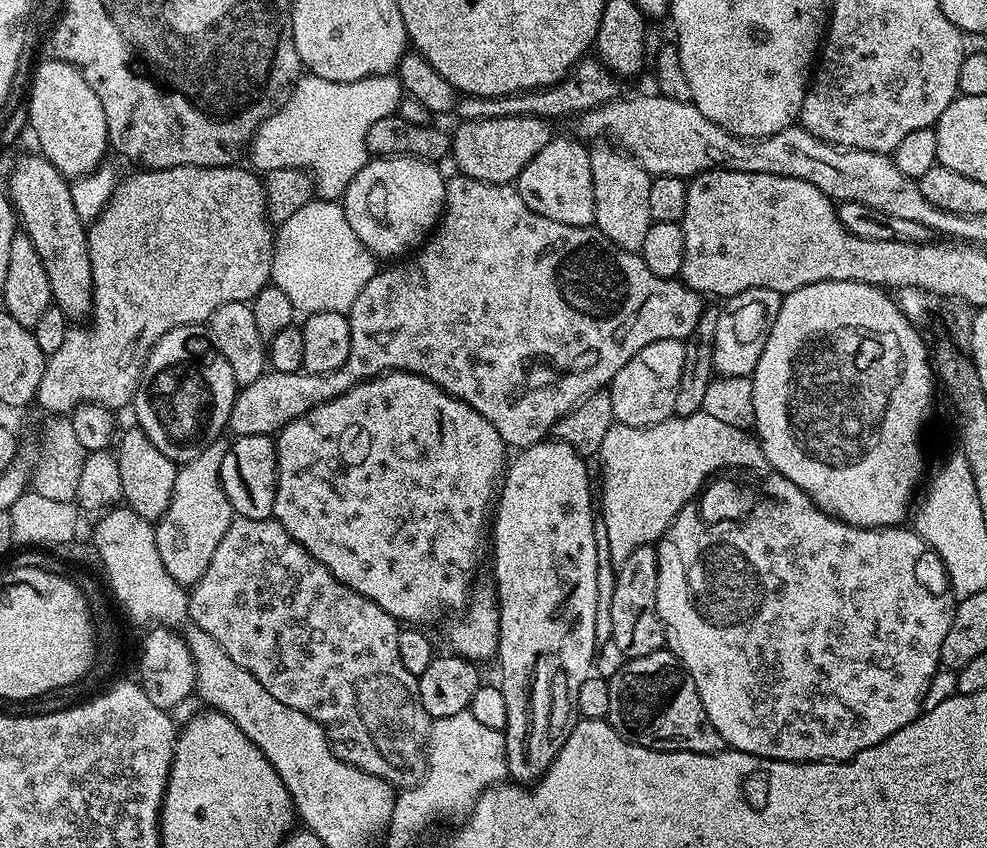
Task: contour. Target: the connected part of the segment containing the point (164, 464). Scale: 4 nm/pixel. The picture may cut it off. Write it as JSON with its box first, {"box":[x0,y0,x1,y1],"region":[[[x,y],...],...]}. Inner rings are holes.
{"box":[114,426,177,522],"region":[[[131,426],[119,433],[114,452],[121,479],[122,500],[134,514],[151,522],[158,521],[166,514],[166,506],[170,506],[170,494],[174,494],[174,478],[177,461],[166,458],[139,426]]]}

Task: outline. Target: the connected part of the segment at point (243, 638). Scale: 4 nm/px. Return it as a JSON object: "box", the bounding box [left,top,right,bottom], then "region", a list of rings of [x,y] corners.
{"box":[188,518,430,790],"region":[[[274,518],[233,519],[226,534],[222,534],[222,542],[218,542],[218,550],[214,550],[214,558],[210,558],[210,566],[206,566],[202,578],[198,578],[198,582],[191,585],[188,592],[188,618],[191,623],[206,630],[206,634],[210,634],[210,638],[214,638],[214,642],[218,642],[218,646],[222,646],[222,650],[226,650],[226,654],[230,654],[230,658],[234,658],[234,662],[242,666],[242,670],[254,674],[254,678],[258,678],[258,682],[262,682],[262,686],[266,686],[266,690],[270,690],[270,694],[274,694],[278,702],[283,702],[293,710],[302,710],[302,714],[314,718],[314,722],[321,724],[328,734],[332,753],[342,758],[342,762],[390,782],[397,790],[410,788],[423,777],[426,771],[430,717],[420,705],[417,677],[410,674],[410,670],[402,666],[402,658],[398,658],[398,634],[402,631],[401,625],[393,616],[386,614],[382,606],[370,602],[370,598],[338,582],[338,578],[334,578],[334,574],[330,574],[330,570],[326,570],[326,566],[322,566],[322,562],[314,559],[302,545],[294,542],[294,538],[290,538],[290,534]]]}

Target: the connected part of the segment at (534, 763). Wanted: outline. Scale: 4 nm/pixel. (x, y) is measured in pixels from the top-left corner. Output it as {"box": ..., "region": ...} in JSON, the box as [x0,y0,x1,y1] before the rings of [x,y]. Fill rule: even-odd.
{"box":[490,438,598,786],"region":[[[545,438],[539,440],[534,446],[529,448],[521,448],[515,453],[516,456],[511,457],[510,463],[507,465],[506,471],[502,477],[502,483],[498,488],[498,499],[494,504],[494,519],[490,524],[490,544],[492,544],[496,549],[493,550],[492,556],[496,559],[496,592],[494,591],[495,599],[498,601],[498,607],[500,609],[500,650],[498,653],[498,661],[500,660],[500,680],[498,679],[498,687],[502,690],[502,698],[506,698],[506,722],[508,723],[502,730],[505,738],[506,746],[506,758],[508,759],[508,776],[511,777],[513,781],[519,782],[521,785],[528,786],[533,782],[540,779],[541,776],[547,772],[548,767],[554,762],[554,758],[558,758],[558,754],[562,750],[562,746],[566,746],[566,738],[570,738],[573,726],[576,725],[578,719],[578,713],[576,711],[576,703],[578,702],[578,689],[581,688],[582,682],[586,682],[586,678],[593,675],[594,672],[594,661],[596,658],[598,645],[595,642],[595,630],[594,630],[594,614],[597,609],[597,571],[598,571],[598,561],[597,557],[597,547],[594,544],[594,526],[597,521],[594,519],[594,492],[592,496],[592,488],[588,485],[588,468],[586,465],[585,457],[580,456],[579,453],[572,448],[571,445],[565,440],[555,439],[555,438]]]}

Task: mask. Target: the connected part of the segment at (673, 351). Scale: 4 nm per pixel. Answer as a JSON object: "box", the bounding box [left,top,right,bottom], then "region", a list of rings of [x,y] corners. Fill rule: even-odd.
{"box":[610,340,684,428],"region":[[[659,340],[642,346],[622,370],[612,379],[610,395],[613,402],[615,423],[649,428],[669,419],[675,413],[678,398],[678,382],[682,378],[682,354],[684,341]]]}

